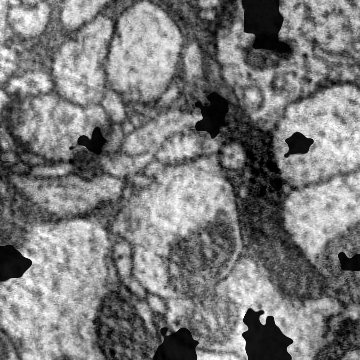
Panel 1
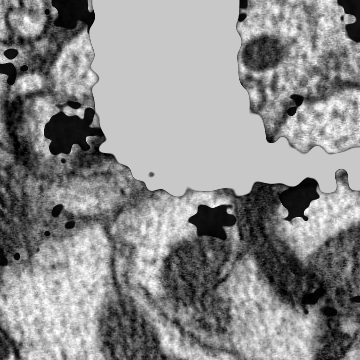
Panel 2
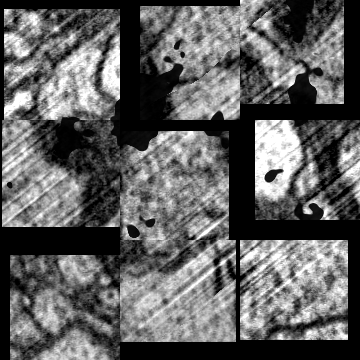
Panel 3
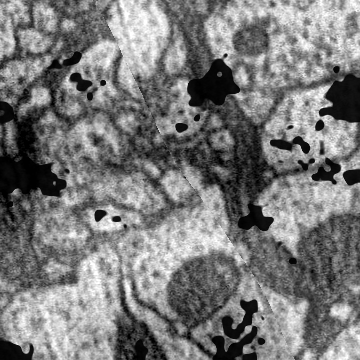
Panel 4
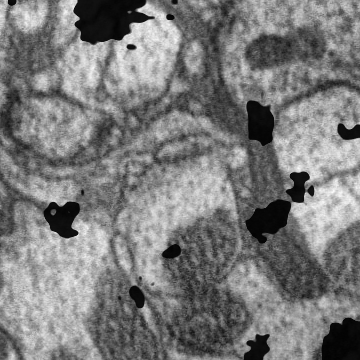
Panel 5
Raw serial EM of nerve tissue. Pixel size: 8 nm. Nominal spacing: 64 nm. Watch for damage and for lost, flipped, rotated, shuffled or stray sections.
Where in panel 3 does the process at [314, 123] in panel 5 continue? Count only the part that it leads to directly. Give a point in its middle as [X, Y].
[209, 39]

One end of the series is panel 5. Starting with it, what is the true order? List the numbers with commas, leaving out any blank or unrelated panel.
5, 1, 2, 4, 3

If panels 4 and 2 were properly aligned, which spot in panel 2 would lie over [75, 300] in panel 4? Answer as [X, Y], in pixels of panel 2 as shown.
[66, 286]

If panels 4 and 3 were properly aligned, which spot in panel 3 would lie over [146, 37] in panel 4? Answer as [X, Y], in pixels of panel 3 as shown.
[279, 159]

